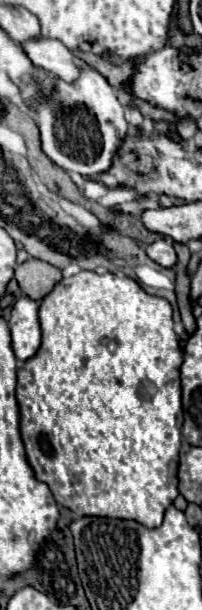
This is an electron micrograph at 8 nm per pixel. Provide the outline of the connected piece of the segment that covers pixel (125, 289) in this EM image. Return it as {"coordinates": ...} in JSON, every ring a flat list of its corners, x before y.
{"coordinates":[[83,270,71,278,63,278,53,292,49,292,39,304,39,320,43,330,41,348,33,358,29,358,21,370,17,370,17,402,21,412,21,436,25,442,29,464,35,470,35,476,45,482,55,500,65,508,73,510,79,516,109,516,121,520,135,520,147,528,157,528,163,522,167,506,179,496,177,490,177,468,179,468,179,448,181,448,181,380,179,368,183,364,183,354,179,348,177,334,173,332,173,312,171,304,165,298,147,294,135,280,127,276,115,276,111,272,97,274]]}

